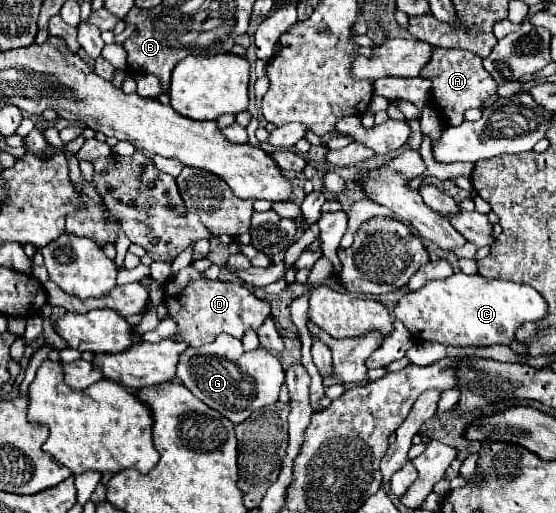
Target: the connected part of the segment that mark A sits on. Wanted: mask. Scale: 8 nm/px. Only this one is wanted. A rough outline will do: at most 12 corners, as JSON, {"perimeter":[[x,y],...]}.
{"perimeter":[[435,48],[421,78],[445,126],[497,96],[483,60]]}

